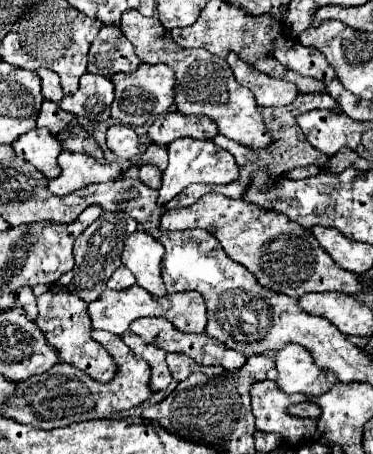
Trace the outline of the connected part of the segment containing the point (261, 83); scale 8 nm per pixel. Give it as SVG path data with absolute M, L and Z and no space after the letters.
M229 53L227 63L233 69L237 83L247 87L255 95L259 107L283 107L295 101L295 97L299 95L299 89L293 83L279 81L257 71L253 65L235 57L235 53Z

